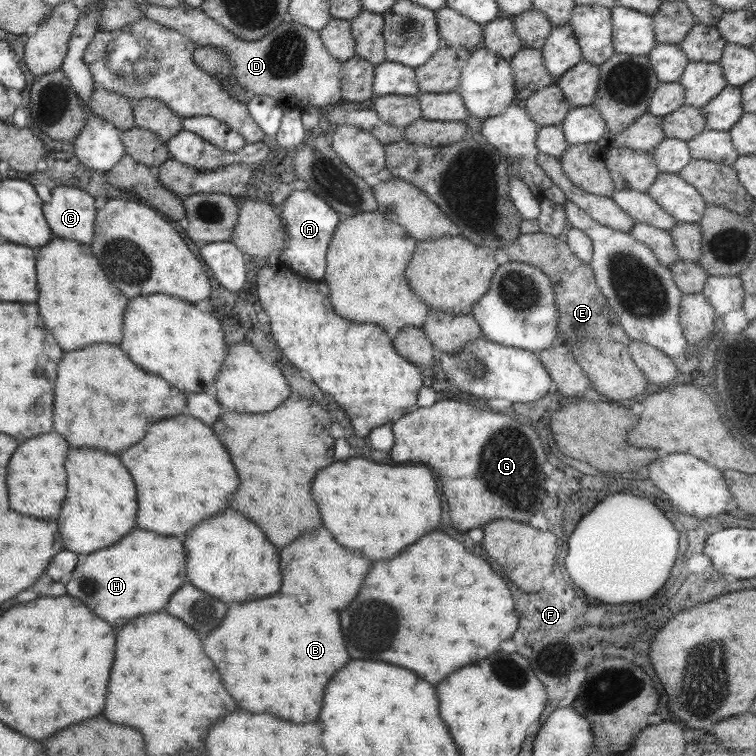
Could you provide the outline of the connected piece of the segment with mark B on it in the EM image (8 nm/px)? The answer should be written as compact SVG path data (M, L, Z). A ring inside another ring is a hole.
M279 594L247 604L245 602L229 604L223 624L217 626L209 636L205 636L203 652L215 664L221 676L221 684L241 710L253 714L265 712L293 724L305 724L317 718L327 680L349 660L349 654L345 652L343 646L339 618L335 612L331 610L305 612L295 602L295 598Z

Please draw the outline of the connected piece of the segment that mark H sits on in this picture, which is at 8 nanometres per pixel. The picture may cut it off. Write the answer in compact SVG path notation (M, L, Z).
M135 528L127 532L119 541L119 543L101 548L93 554L78 555L79 564L76 563L69 577L64 579L67 596L81 600L95 616L99 616L113 628L121 628L135 616L162 611L169 596L183 582L188 582L185 566L186 552L180 538L161 536L155 532Z

